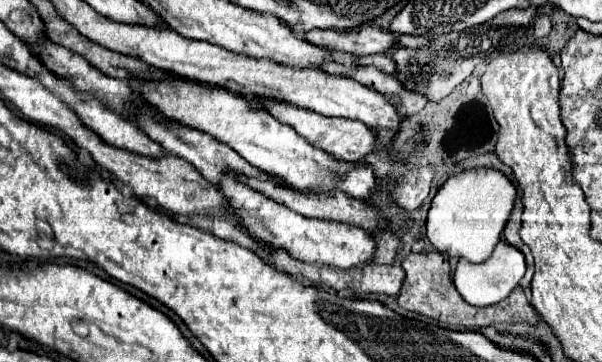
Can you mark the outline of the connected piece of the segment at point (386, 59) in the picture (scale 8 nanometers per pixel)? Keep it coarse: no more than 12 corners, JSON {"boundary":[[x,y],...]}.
{"boundary":[[391,55],[361,57],[361,65],[373,65],[397,77],[397,63]]}

